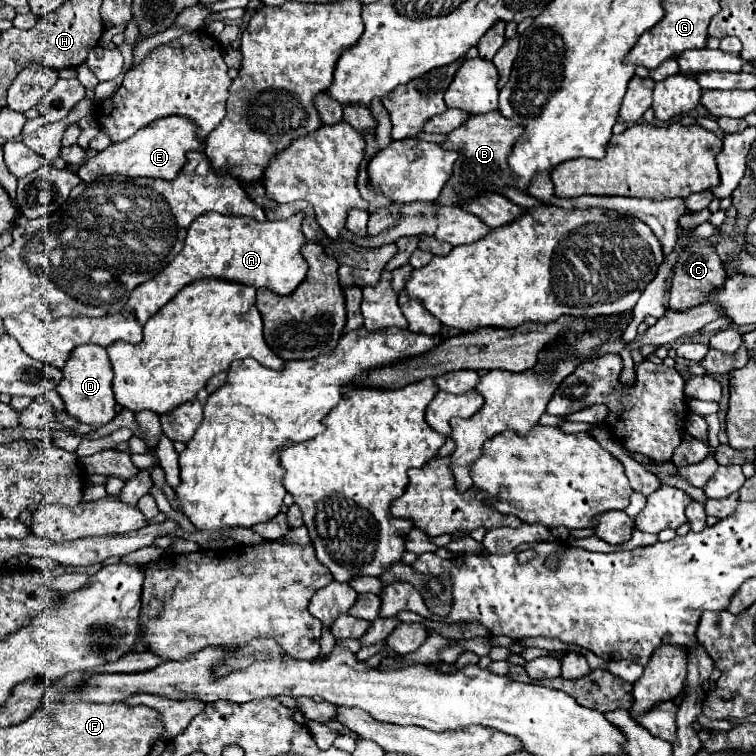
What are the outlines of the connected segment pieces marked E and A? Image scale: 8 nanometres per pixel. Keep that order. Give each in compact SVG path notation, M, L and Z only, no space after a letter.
M184 116L158 118L156 122L150 122L148 126L138 130L132 138L124 142L114 142L104 152L98 152L94 158L86 160L86 164L80 166L78 176L84 182L92 182L98 176L108 176L108 174L174 180L174 176L178 176L178 172L186 166L186 154L192 150L202 150L202 148L204 148L204 142L198 136L198 126L192 120Z
M206 212L194 220L188 228L188 236L182 252L168 264L158 276L134 288L126 308L136 316L140 324L146 324L180 288L200 278L224 278L254 288L270 288L276 294L292 294L304 280L308 264L300 254L300 246L306 242L300 224L304 214L298 212L278 222L258 222L242 216L224 216L218 212Z

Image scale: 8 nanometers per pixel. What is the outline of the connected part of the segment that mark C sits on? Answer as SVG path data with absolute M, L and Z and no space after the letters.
M678 226L678 240L684 240L682 252L678 256L678 262L674 264L674 276L672 276L672 286L670 286L670 308L672 310L688 310L692 306L698 306L706 300L708 292L714 292L714 288L722 286L722 280L726 280L726 272L722 268L722 262L712 248L710 240L706 238L690 238L692 228L682 228Z

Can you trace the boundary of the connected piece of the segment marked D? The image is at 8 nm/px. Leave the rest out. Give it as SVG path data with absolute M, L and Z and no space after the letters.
M82 344L70 352L68 362L62 368L62 382L58 384L58 394L66 404L66 412L84 424L102 426L116 416L116 400L112 392L112 364L108 360L106 348L98 344Z

